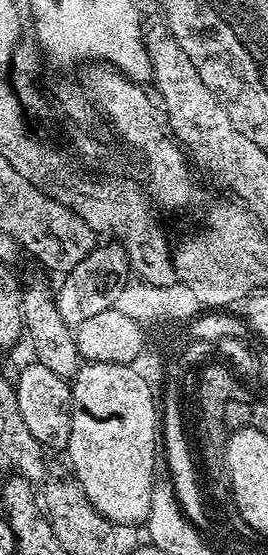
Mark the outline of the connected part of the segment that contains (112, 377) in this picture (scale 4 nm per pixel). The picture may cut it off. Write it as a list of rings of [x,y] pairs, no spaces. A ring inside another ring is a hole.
[[[89,362],[81,365],[80,369],[71,379],[72,387],[72,423],[70,424],[70,440],[66,457],[72,465],[71,473],[74,475],[80,487],[86,492],[86,496],[90,500],[90,504],[94,504],[94,508],[98,508],[98,512],[102,512],[102,516],[106,516],[117,527],[136,526],[147,523],[150,515],[153,513],[152,496],[154,493],[154,483],[156,478],[156,446],[158,450],[158,398],[157,395],[150,395],[146,389],[146,384],[140,382],[140,378],[133,374],[133,369],[122,364],[106,364],[105,362]]]

